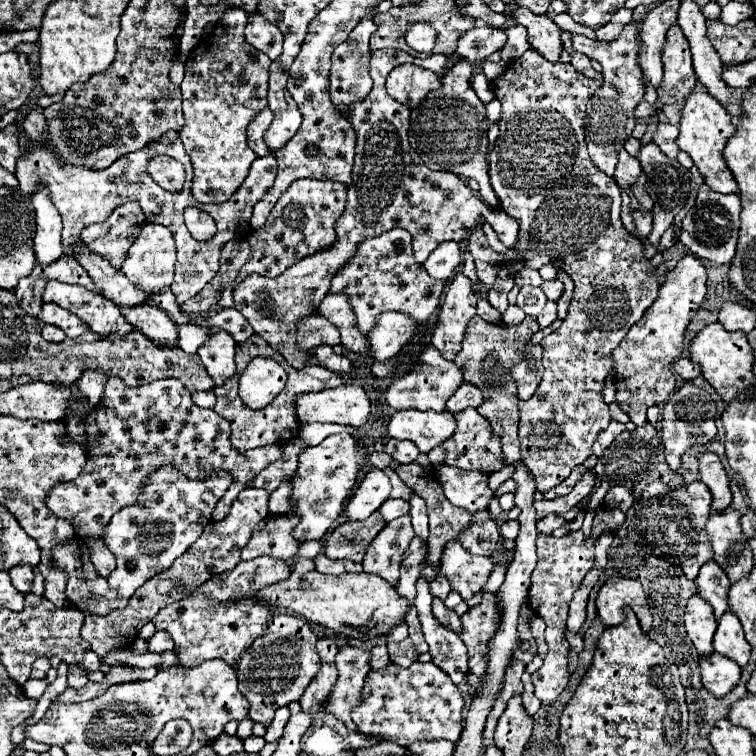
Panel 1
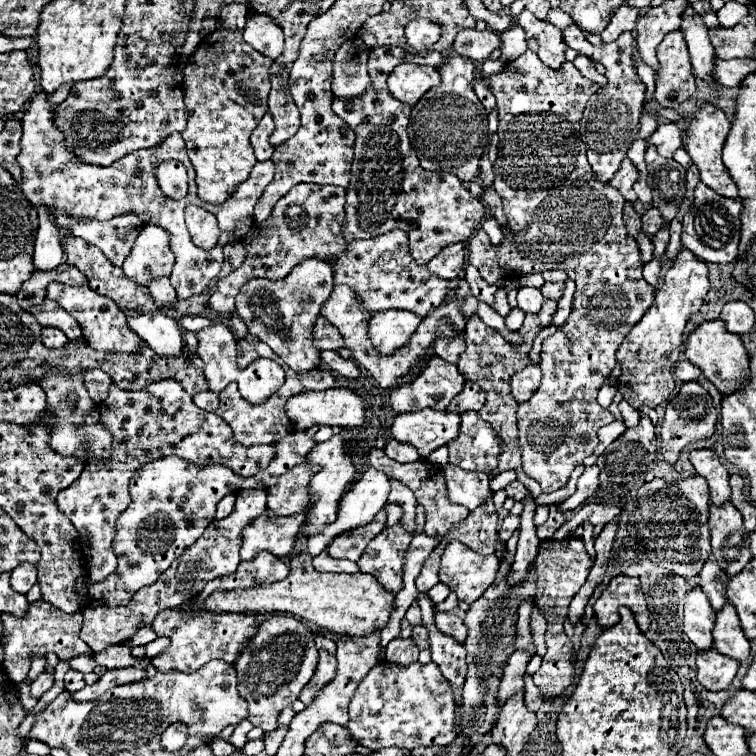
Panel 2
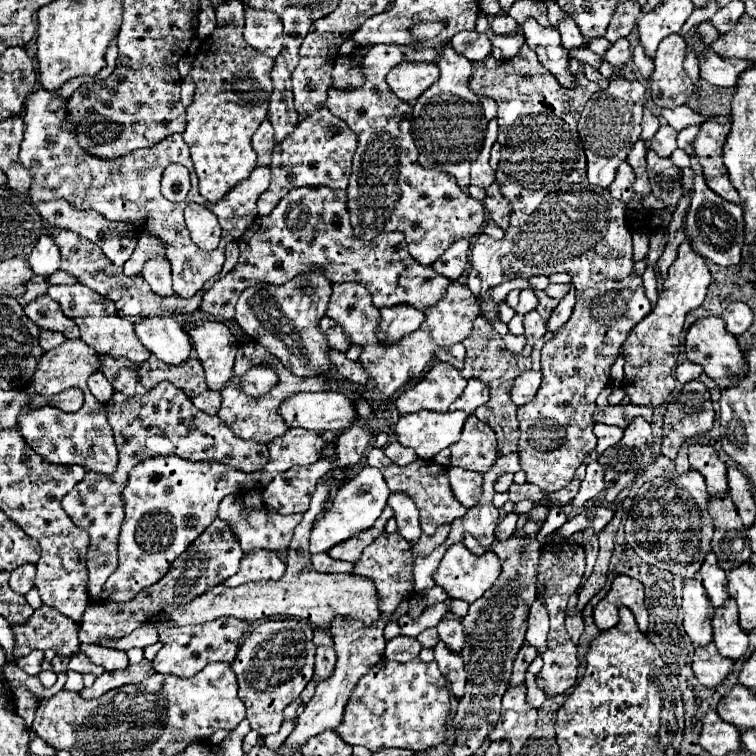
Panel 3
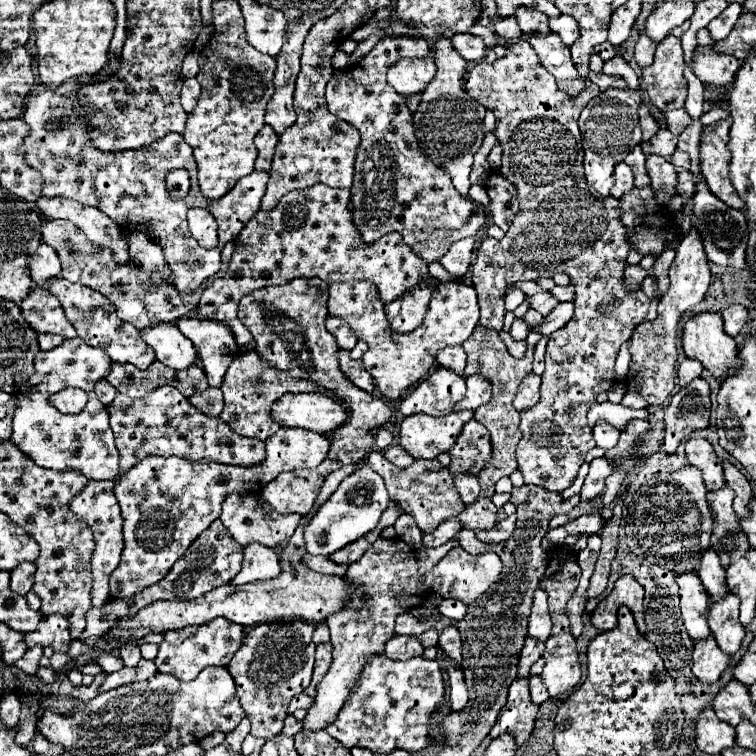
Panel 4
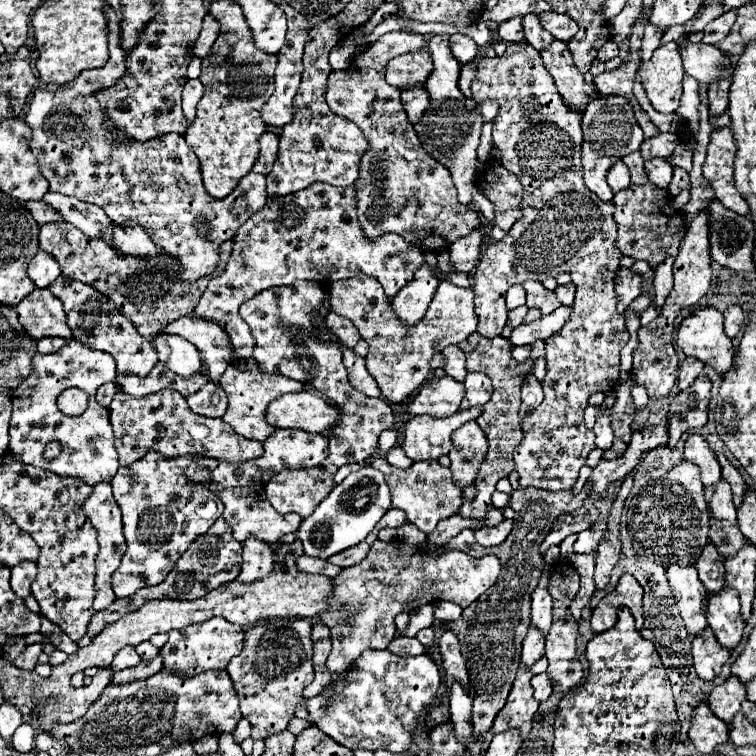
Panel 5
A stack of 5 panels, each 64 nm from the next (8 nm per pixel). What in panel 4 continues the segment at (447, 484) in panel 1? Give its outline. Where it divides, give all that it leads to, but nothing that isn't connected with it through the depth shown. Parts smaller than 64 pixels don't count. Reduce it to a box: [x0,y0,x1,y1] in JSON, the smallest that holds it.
[454,476,480,504]

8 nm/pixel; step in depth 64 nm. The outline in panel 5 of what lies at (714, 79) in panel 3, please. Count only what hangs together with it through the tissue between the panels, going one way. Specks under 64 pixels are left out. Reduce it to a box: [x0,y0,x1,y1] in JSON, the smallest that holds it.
[678,42,732,84]

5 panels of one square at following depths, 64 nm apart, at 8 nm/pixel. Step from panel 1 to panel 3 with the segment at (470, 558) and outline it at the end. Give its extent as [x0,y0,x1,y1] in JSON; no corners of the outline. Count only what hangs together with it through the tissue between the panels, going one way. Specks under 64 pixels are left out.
[432,544,500,604]

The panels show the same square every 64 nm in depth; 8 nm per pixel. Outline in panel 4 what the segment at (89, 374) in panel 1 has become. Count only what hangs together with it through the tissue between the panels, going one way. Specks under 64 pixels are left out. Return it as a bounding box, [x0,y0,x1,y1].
[96,380,114,406]

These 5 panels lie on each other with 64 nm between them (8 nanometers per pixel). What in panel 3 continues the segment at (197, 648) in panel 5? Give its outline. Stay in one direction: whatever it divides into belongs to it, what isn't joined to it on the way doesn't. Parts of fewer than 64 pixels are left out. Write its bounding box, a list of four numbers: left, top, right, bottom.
[152,618,252,678]

